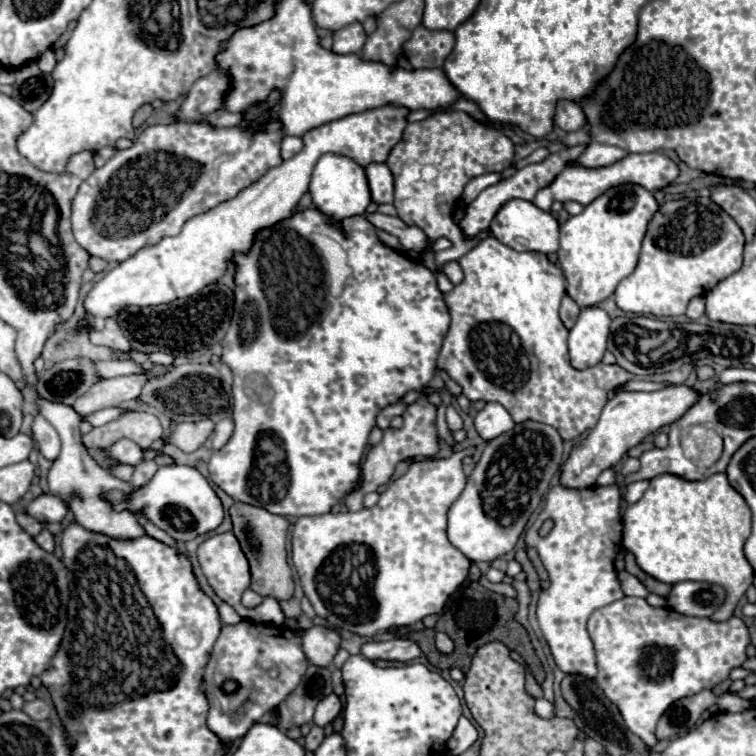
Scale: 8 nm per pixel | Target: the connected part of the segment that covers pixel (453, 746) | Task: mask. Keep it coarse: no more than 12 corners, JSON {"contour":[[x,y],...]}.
{"contour":[[460,717],[446,741],[452,755],[460,755],[476,741],[476,727]]}

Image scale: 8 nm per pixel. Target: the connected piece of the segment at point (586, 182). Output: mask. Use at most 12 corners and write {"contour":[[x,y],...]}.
{"contour":[[660,153],[626,155],[608,167],[566,167],[540,189],[534,205],[588,205],[610,187],[634,183],[648,191],[678,177]]}

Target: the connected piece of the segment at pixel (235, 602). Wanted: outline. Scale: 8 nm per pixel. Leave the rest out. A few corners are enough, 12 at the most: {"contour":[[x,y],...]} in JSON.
{"contour":[[232,533],[200,543],[198,563],[214,593],[248,619],[248,561]]}

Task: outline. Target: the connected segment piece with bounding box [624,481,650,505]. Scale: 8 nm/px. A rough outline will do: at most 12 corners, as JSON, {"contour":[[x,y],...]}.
{"contour":[[636,481],[626,487],[630,505],[644,495],[650,481]]}

